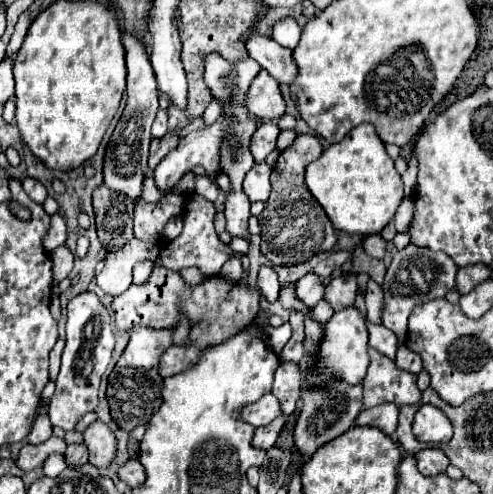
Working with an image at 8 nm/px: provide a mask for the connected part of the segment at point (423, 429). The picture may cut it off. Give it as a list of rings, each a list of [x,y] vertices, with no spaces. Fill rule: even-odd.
[[[421,405],[415,413],[412,431],[423,443],[443,445],[451,439],[453,429],[445,414],[433,405]],[[439,433],[439,435],[435,435]]]

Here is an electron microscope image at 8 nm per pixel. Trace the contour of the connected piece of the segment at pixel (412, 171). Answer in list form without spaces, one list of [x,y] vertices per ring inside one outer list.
[[[415,151],[411,153],[409,157],[409,167],[407,171],[403,173],[403,183],[405,183],[405,197],[413,197],[415,193],[415,183],[417,181],[417,157],[415,157]]]

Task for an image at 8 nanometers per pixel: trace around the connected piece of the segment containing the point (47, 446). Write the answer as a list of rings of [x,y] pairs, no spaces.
[[[51,435],[47,441],[39,443],[39,445],[31,445],[31,443],[25,443],[21,453],[19,453],[19,459],[17,459],[17,465],[23,469],[23,471],[31,471],[35,467],[43,467],[43,463],[47,461],[49,455],[53,453],[65,453],[65,441]]]

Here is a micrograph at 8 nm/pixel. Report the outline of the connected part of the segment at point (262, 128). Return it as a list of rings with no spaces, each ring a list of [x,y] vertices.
[[[263,121],[251,139],[251,153],[255,161],[263,161],[273,149],[277,149],[277,137],[281,129],[269,121]]]

